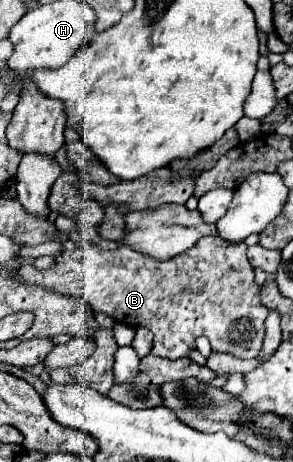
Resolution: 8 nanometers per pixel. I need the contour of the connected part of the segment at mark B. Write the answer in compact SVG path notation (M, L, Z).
M214 235L202 237L192 249L168 261L146 259L136 251L130 251L130 247L106 251L98 245L84 243L72 251L62 251L56 255L54 265L48 269L38 271L30 263L18 269L18 277L24 281L82 297L94 307L94 311L102 311L118 323L126 323L130 327L148 327L154 333L152 353L172 361L188 357L190 351L196 349L198 337L206 337L212 345L212 351L218 353L228 353L238 359L254 359L258 355L264 339L264 321L268 317L268 309L260 303L260 287L254 283L254 279L246 279L246 275L254 275L254 271L250 271L250 263L246 263L246 243L226 243Z

